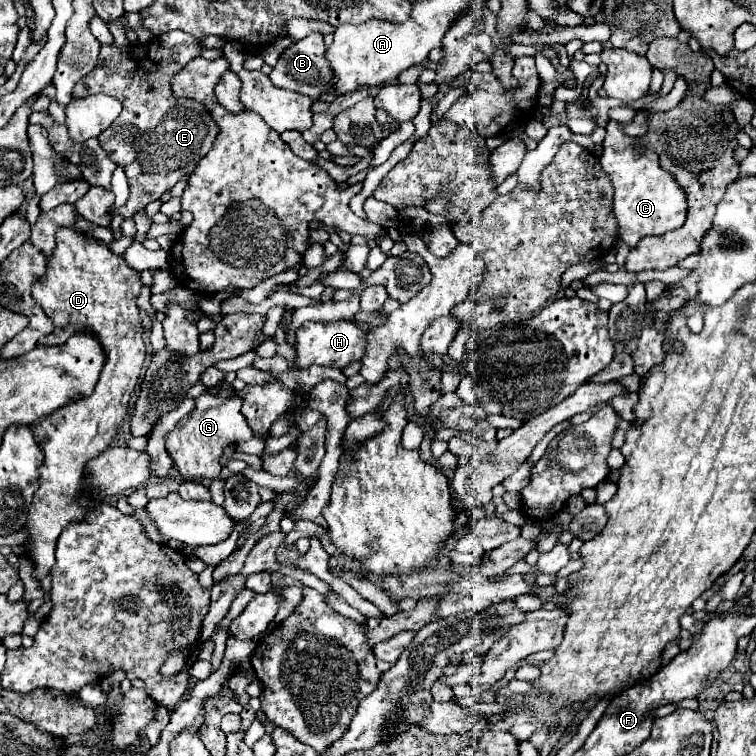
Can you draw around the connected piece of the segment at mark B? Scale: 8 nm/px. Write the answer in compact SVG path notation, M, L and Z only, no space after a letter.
M309 33L307 37L293 41L279 57L277 65L273 67L273 71L269 73L269 79L273 85L279 85L281 89L291 89L303 95L311 95L313 99L323 99L325 103L331 103L335 99L335 95L327 93L329 91L329 81L331 81L331 69L327 67L325 61L325 43L323 43L323 35L321 33Z

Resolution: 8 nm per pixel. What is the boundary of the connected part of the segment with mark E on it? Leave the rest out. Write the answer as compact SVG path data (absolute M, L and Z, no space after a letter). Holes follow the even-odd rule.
M127 13L107 23L113 43L101 47L95 69L75 85L73 97L101 91L117 97L123 103L117 123L99 135L99 143L109 159L117 165L123 165L129 175L131 197L123 207L113 209L113 215L133 219L135 213L143 211L151 201L161 199L161 195L171 191L177 181L195 171L199 159L211 151L215 137L219 135L219 125L207 107L203 107L203 103L195 103L195 99L179 99L171 91L171 79L175 77L175 71L181 71L191 59L199 57L205 51L203 45L183 31L171 31L151 39L149 43L133 45L125 33L125 17ZM127 51L165 51L165 65L159 61L151 63L151 69L143 67L131 59Z

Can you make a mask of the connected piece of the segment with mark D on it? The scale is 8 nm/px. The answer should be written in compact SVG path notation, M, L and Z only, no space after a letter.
M67 227L57 231L57 247L49 257L45 279L33 285L33 299L55 325L53 333L41 339L41 345L65 343L71 335L87 329L101 343L107 357L89 397L79 397L29 427L45 459L39 465L39 489L33 495L25 523L27 539L15 547L15 553L31 559L35 579L47 577L55 565L55 545L63 529L71 523L81 523L97 505L93 495L83 489L85 467L111 445L119 427L129 421L129 399L145 361L143 327L137 307L141 285L139 273L129 269L123 257L113 255L103 241L89 243L81 233Z

